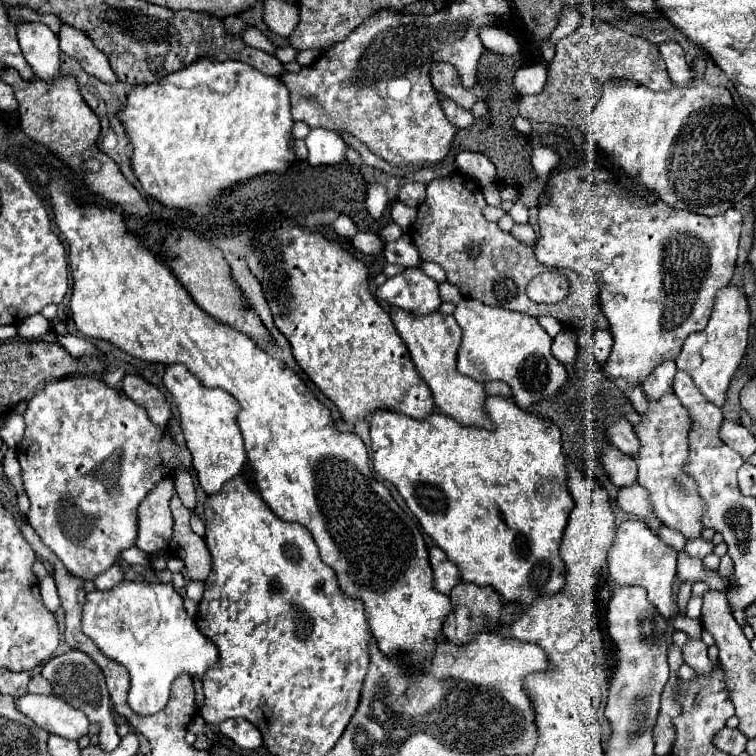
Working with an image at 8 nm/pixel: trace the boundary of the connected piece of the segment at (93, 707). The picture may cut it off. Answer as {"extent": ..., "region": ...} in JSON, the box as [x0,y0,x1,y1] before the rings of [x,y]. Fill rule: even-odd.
{"extent":[41,650,121,752],"region":[[[69,650],[63,656],[57,656],[57,658],[49,660],[41,668],[41,674],[49,680],[49,684],[53,684],[53,694],[55,696],[63,698],[69,706],[85,712],[89,722],[99,724],[99,730],[101,730],[99,732],[99,748],[105,750],[105,752],[113,752],[119,746],[121,738],[117,734],[115,720],[111,716],[111,698],[109,698],[109,692],[107,692],[105,676],[99,670],[99,666],[87,654],[83,654],[79,650]],[[61,680],[63,680],[63,684],[61,684]]]}

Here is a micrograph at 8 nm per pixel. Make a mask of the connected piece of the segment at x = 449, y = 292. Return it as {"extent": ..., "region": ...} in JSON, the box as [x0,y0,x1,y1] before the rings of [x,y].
{"extent":[439,282,463,304],"region":[[[443,282],[439,286],[439,294],[441,294],[441,300],[443,302],[453,302],[453,304],[459,304],[459,300],[463,298],[461,292],[453,284],[449,284],[449,282]]]}

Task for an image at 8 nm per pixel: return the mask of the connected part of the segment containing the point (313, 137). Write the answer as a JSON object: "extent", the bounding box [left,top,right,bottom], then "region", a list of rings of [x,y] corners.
{"extent":[305,128,345,164],"region":[[[311,128],[305,138],[309,150],[309,164],[339,164],[345,160],[345,142],[333,130],[325,128]]]}

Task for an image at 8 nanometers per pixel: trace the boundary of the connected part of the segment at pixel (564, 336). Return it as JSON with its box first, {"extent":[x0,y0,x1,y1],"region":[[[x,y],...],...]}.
{"extent":[551,330,577,364],"region":[[[561,330],[553,338],[551,352],[561,364],[573,364],[575,362],[575,352],[577,352],[577,334],[571,332],[571,330]]]}

